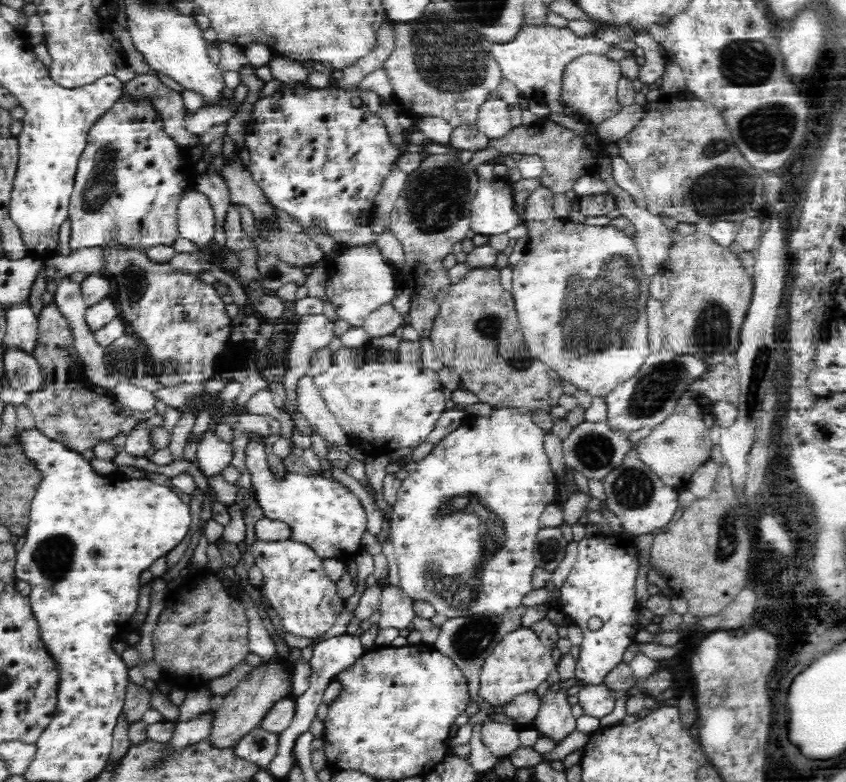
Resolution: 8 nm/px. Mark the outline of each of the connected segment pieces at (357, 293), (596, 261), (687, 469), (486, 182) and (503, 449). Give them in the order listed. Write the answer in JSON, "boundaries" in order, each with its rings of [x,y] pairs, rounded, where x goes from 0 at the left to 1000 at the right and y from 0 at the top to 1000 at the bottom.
{"boundaries":[[[[405,315],[404,320],[400,327],[387,332],[389,355],[384,370],[385,380],[400,400],[400,407],[411,410],[415,418],[423,419],[449,391],[463,387],[468,381],[472,362],[468,347],[452,329],[447,317]]],[[[636,238],[629,243],[625,261],[623,262],[623,279],[625,279],[625,306],[622,326],[608,340],[605,355],[605,375],[612,410],[617,421],[625,454],[634,465],[648,468],[658,476],[658,480],[669,488],[676,488],[681,496],[693,499],[700,508],[716,508],[717,504],[732,491],[747,483],[768,451],[765,428],[764,381],[767,379],[767,354],[758,345],[755,322],[749,307],[728,290],[695,289],[691,285],[680,286],[673,281],[657,280],[652,272],[652,248],[648,239]]],[[[801,514],[794,529],[783,542],[775,543],[764,560],[753,565],[751,577],[753,584],[770,598],[787,621],[805,627],[814,619],[819,604],[839,588],[842,570],[838,549],[831,541],[826,518],[820,514],[809,519]]],[[[597,226],[567,229],[558,254],[556,288],[563,301],[585,302],[598,299],[610,290],[613,275],[609,269],[605,233]]],[[[587,520],[582,529],[577,529],[577,533],[550,532],[547,543],[541,550],[537,550],[525,563],[520,563],[499,588],[492,591],[492,604],[487,604],[474,616],[474,624],[461,662],[461,692],[467,706],[473,739],[470,749],[485,765],[491,769],[507,770],[518,785],[530,790],[541,790],[541,788],[558,788],[570,783],[593,788],[593,785],[612,777],[618,765],[628,758],[630,754],[628,751],[629,735],[635,725],[631,703],[632,688],[639,676],[637,662],[648,647],[657,645],[657,625],[662,618],[650,596],[642,569],[643,556],[643,550],[629,537],[626,526],[616,526],[605,520]]]]}

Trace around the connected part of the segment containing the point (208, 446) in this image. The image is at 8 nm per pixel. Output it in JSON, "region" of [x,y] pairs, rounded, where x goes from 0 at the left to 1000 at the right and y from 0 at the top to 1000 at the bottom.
{"region":[[[249,546],[243,549],[234,565],[232,593],[243,611],[260,606],[273,595],[277,586],[277,566],[260,563]]]}

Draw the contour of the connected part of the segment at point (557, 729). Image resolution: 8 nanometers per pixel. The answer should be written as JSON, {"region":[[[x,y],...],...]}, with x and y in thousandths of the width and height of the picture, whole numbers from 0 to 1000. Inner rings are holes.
{"region":[[[652,875],[641,890],[639,903],[629,930],[638,941],[648,942],[661,951],[676,935],[681,934],[681,918],[676,916],[671,890],[662,875]]]}

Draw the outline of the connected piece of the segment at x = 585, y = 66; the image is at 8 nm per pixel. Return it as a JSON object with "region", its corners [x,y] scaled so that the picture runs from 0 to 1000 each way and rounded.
{"region":[[[690,69],[681,73],[667,90],[664,97],[664,123],[662,130],[669,148],[676,148],[690,159],[708,160],[722,148],[730,146],[735,136],[729,127],[729,105],[734,98],[733,81],[716,72]]]}

